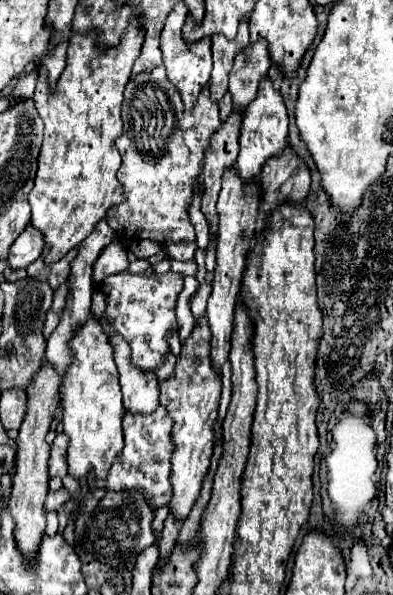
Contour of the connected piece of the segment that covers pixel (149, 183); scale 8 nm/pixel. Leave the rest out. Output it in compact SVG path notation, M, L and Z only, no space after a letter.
M159 66L149 74L137 76L137 80L129 80L125 88L125 100L123 100L123 134L117 138L117 148L121 152L123 164L117 172L117 178L125 192L125 202L117 208L109 210L107 224L113 228L113 232L119 238L131 238L131 240L153 240L159 242L163 248L179 242L195 242L195 228L189 220L189 206L193 200L193 188L197 178L203 172L203 160L205 152L209 148L211 136L221 126L219 120L219 108L209 98L209 86L201 90L201 96L193 108L193 112L185 110L181 104L181 98L177 90L169 84L165 76L165 68Z

